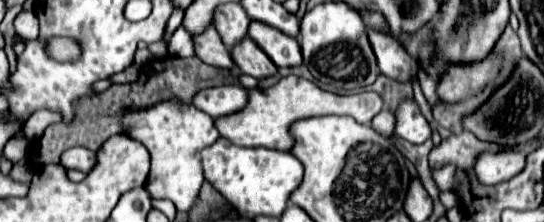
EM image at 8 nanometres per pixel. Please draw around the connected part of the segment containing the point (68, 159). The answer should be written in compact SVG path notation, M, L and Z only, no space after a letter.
M70 148L62 154L62 166L66 170L80 170L88 174L96 166L96 152L88 148Z

